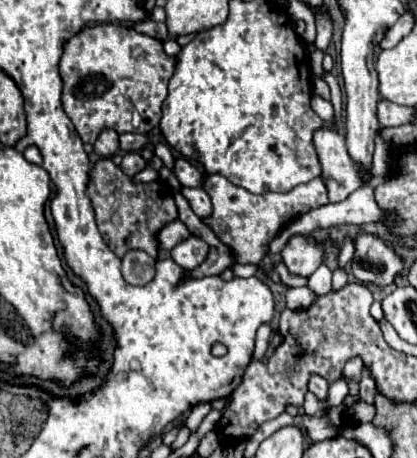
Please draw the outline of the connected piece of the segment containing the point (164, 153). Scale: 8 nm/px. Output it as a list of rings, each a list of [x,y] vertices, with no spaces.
[[[157,143],[155,145],[155,155],[165,163],[165,167],[167,169],[175,169],[175,165],[171,165],[171,161],[175,161],[175,157],[173,157],[173,153],[171,153],[171,149],[165,145],[165,143]]]

